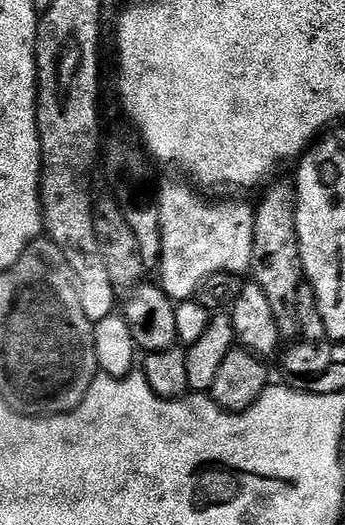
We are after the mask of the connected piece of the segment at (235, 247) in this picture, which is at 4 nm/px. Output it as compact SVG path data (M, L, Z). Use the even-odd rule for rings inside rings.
M167 182L157 190L161 208L161 256L157 273L163 291L176 303L194 299L199 285L217 272L242 275L250 271L253 260L253 228L255 227L255 206L247 202L210 202L202 198L194 185L183 182Z

